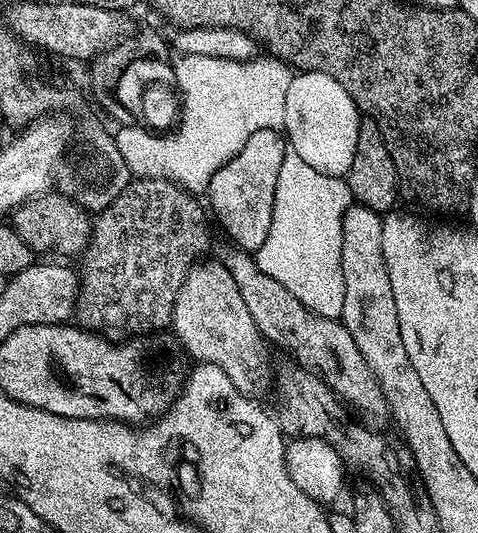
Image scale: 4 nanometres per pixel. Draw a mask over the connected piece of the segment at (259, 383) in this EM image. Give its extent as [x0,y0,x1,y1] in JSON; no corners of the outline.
[171,260,275,399]

